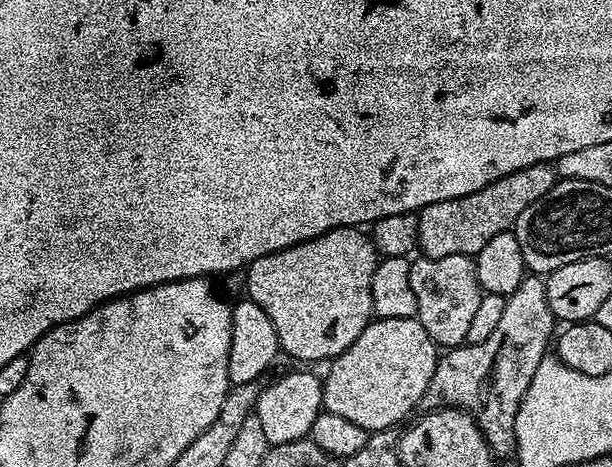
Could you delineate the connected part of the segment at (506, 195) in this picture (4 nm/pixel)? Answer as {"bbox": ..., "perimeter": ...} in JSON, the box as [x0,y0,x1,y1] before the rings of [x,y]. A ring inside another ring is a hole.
{"bbox":[418,163,556,257],"perimeter":[[[543,163],[524,167],[520,171],[512,171],[512,175],[504,175],[488,187],[480,191],[472,191],[472,195],[464,195],[460,199],[444,199],[440,203],[432,203],[424,207],[418,213],[418,249],[424,257],[443,257],[444,255],[464,255],[465,257],[477,255],[492,239],[492,235],[500,235],[513,230],[516,219],[520,219],[520,214],[524,212],[524,207],[532,207],[536,199],[548,195],[552,191],[556,180],[556,169],[553,164]]]}

